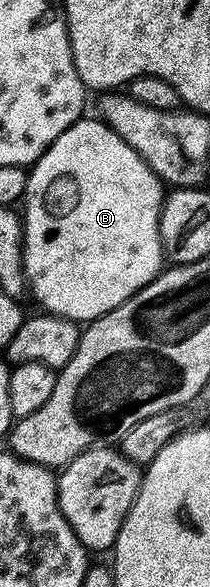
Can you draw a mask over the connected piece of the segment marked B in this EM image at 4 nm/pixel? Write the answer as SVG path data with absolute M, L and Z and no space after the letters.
M97 118L77 120L68 130L64 130L64 134L60 134L60 138L56 138L56 142L50 144L41 158L34 161L26 177L26 195L24 197L24 205L26 204L26 212L24 211L24 263L31 291L36 292L39 302L46 307L43 309L47 313L65 316L67 320L75 322L89 322L95 320L97 316L103 316L108 310L120 306L120 302L132 298L132 294L136 294L158 277L159 272L164 268L162 235L158 229L158 224L162 220L164 203L162 188L164 189L163 181L159 180L156 173L142 161L140 154L136 154L136 150L132 150L132 146L128 146L128 142L124 142L124 138L120 138L120 134L113 132L107 124Z

